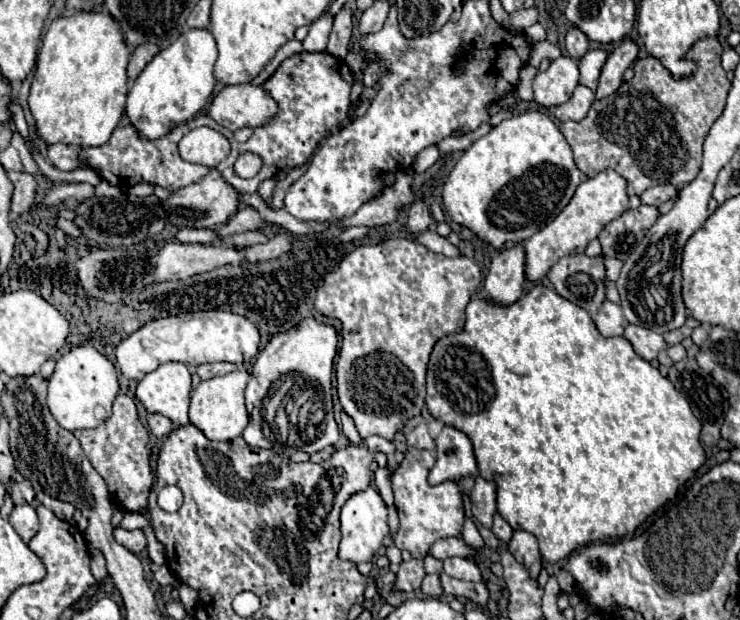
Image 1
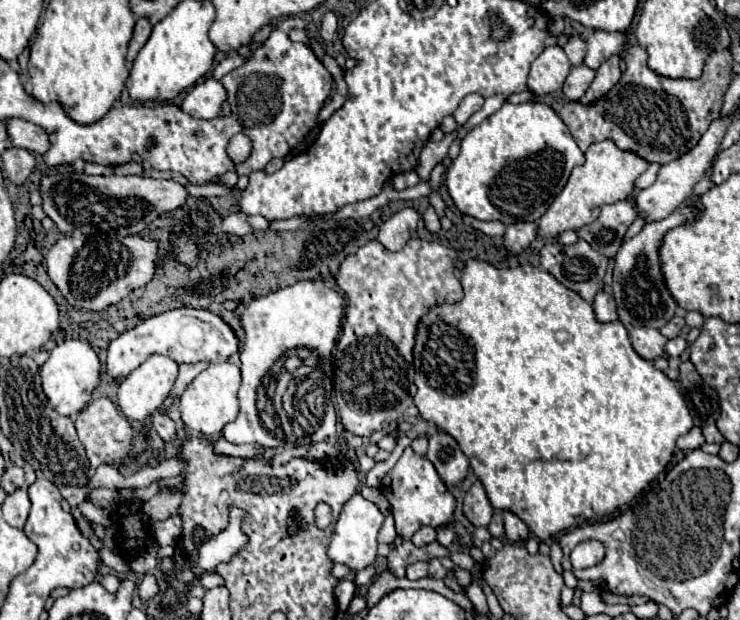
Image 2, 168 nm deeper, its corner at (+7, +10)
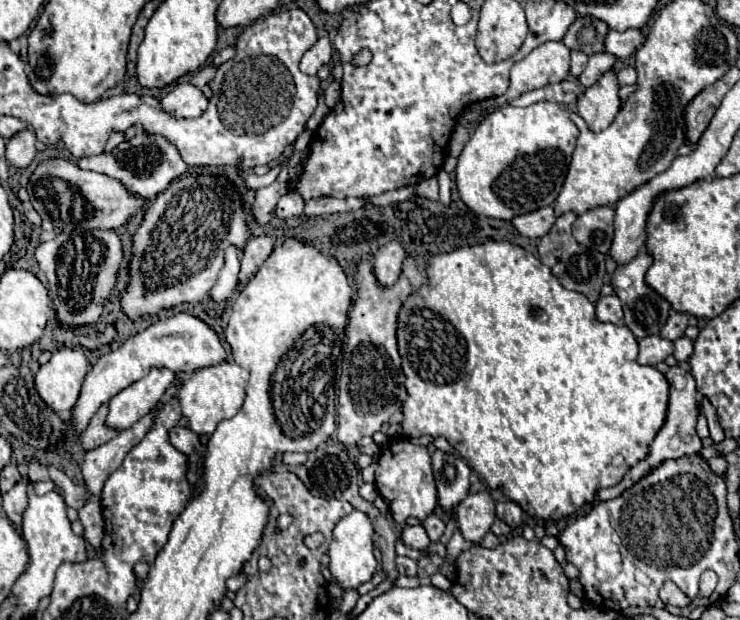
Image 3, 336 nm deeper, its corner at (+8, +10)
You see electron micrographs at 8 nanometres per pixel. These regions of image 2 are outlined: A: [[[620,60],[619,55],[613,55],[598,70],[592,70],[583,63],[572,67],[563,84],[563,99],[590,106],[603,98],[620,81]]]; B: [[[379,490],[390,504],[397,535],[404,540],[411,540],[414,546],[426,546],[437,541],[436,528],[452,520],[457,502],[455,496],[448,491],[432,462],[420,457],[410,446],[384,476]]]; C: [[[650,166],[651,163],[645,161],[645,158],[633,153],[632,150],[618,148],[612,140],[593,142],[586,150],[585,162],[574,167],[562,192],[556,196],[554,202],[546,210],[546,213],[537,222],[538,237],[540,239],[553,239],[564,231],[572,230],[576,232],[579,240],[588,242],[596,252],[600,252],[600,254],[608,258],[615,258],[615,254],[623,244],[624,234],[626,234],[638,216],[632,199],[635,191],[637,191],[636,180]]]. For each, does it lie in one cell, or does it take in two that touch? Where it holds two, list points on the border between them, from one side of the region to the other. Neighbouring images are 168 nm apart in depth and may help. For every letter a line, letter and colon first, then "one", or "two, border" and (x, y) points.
A: two, border (596, 70), (595, 76), (587, 90), (579, 98), (580, 100)
B: two, border (435, 529), (430, 525), (422, 525), (411, 536), (411, 539)
C: two, border (631, 198), (605, 204), (591, 222), (574, 230)

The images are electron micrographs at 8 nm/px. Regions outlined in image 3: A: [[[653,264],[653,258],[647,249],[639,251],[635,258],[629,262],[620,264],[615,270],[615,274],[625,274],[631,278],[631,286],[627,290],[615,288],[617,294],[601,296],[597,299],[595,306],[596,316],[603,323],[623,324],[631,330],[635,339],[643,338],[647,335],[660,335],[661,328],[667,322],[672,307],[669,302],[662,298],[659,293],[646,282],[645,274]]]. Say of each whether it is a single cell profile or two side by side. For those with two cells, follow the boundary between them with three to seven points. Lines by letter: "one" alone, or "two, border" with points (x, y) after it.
A: two, border (616, 294), (623, 313), (622, 323)

